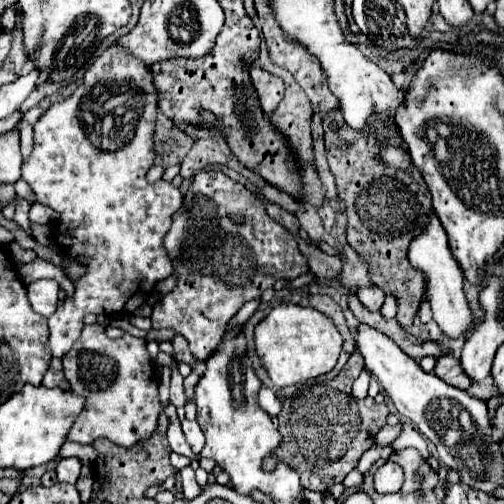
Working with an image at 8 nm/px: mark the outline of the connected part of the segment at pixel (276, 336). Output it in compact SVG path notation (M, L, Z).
M293 303L277 305L255 327L255 353L273 385L279 389L329 373L339 359L341 343L343 339L339 331L323 313L313 307L299 307Z

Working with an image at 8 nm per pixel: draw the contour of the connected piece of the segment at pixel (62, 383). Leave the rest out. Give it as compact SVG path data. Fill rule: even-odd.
M51 359L49 363L49 371L45 373L43 377L43 387L57 387L57 389L69 389L67 385L67 379L63 377L63 367L61 367L61 361L55 361Z

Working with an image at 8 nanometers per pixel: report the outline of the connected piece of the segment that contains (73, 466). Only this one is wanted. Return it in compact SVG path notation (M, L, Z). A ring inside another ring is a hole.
M69 457L69 459L61 459L57 463L57 479L63 483L75 483L81 471L81 461L77 457Z

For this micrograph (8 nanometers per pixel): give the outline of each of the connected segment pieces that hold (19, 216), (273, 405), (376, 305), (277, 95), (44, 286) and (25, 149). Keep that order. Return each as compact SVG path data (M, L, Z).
M15 197L15 199L17 199L17 211L15 211L15 217L13 217L13 219L31 235L31 231L29 231L29 223L31 223L31 221L29 221L29 217L27 217L31 205L29 205L25 199L21 199L21 197Z
M263 387L263 389L259 391L259 405L261 405L271 417L279 415L279 411L281 411L281 401L279 401L277 395L275 395L271 389L267 389L267 387Z
M363 287L357 291L357 297L369 311L379 311L385 301L385 293L379 287Z
M251 67L249 75L251 75L253 87L257 91L257 97L259 97L263 113L271 115L277 109L279 101L283 99L283 91L285 91L283 81L279 81L279 77L269 75L267 71L263 71L259 67Z
M45 279L45 281L29 283L27 295L29 295L33 311L37 311L37 313L45 311L45 317L51 317L57 309L57 291L59 291L57 281Z
M23 123L19 127L19 131L21 131L21 155L27 161L27 157L31 155L31 149L33 149L33 127L29 123Z

